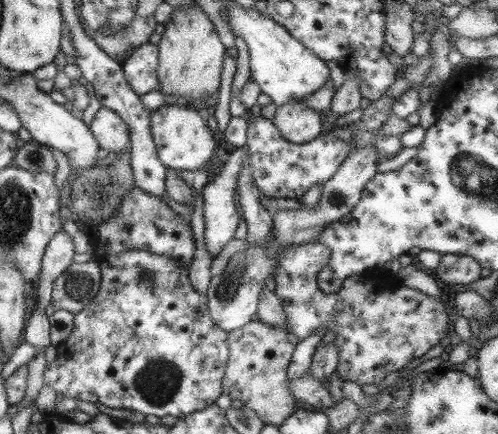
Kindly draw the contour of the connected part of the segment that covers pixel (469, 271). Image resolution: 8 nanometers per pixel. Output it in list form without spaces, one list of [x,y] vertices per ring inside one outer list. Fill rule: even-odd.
[[[442,254],[434,270],[436,279],[447,285],[464,285],[481,278],[481,267],[475,260],[458,254]]]

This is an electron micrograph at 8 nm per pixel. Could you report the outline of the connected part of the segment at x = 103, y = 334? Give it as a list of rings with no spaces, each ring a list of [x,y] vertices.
[[[131,249],[122,253],[97,259],[100,283],[97,294],[91,302],[79,312],[73,313],[73,326],[71,335],[64,341],[56,345],[55,359],[46,364],[41,371],[40,386],[51,388],[55,394],[62,398],[73,398],[83,400],[83,402],[93,402],[93,404],[103,404],[107,408],[125,408],[141,412],[144,416],[175,416],[182,417],[188,414],[203,410],[209,405],[213,405],[219,394],[222,393],[221,377],[226,369],[228,357],[228,346],[226,336],[213,321],[208,313],[206,295],[199,294],[189,282],[188,267],[182,267],[177,261],[165,255],[150,253],[147,249]]]

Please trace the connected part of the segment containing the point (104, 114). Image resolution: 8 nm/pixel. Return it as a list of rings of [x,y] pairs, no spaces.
[[[104,107],[97,110],[89,128],[100,151],[103,150],[108,155],[129,152],[130,130],[112,110]]]

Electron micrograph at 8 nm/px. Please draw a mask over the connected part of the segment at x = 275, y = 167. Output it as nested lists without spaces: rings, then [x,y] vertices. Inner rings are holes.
[[[251,110],[241,115],[247,121],[246,152],[249,161],[249,175],[257,190],[263,196],[269,198],[295,198],[299,200],[311,186],[325,184],[344,159],[349,155],[352,148],[342,140],[339,140],[334,132],[329,130],[319,133],[317,138],[303,144],[287,142],[275,128],[271,120],[259,117],[251,117]]]

